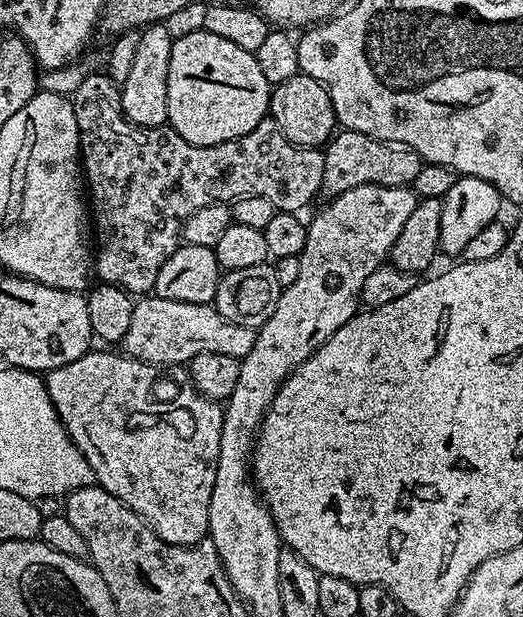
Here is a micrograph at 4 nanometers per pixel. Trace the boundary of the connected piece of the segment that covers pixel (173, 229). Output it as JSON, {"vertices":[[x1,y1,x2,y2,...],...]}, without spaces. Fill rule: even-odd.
{"vertices":[[94,72,89,74,87,80,83,80,83,84,79,84,79,88,71,96,71,101,75,108,75,124,79,124,83,178,87,183,87,198,91,203,91,222,95,227,95,274,96,277,101,277,98,279,102,283,117,286,131,296,145,296,152,291,155,276,159,276,159,268,163,268,167,256,171,256,181,242,181,223,187,216,191,216,191,212,199,212,199,208,207,208,207,204,215,204,216,202,232,204,238,198,246,198,247,196,263,196,263,200,271,200,274,211,277,212,301,212,301,209,313,197,318,197,321,191,323,172,325,171,324,153,316,146,296,146,291,140,287,140,287,136,283,136,283,132,277,127,271,116,267,116,262,122,255,124,255,128,251,128,251,132,247,132,247,136,239,136,235,140,227,140,223,144,196,146,183,140,183,136,179,136,179,132,175,132,173,127,168,124,164,126,136,126,130,122,119,109,118,83,111,81,108,73]]}

